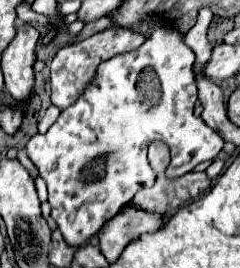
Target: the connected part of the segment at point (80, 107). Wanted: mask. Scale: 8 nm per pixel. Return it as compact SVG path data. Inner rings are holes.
M158 23L138 51L122 53L106 63L100 63L94 79L86 85L76 103L62 109L58 121L46 133L36 133L28 139L24 149L48 185L52 219L58 223L66 243L88 243L104 227L104 223L134 197L136 189L152 187L156 183L156 171L150 167L146 157L146 147L152 141L162 141L170 147L172 161L164 171L168 179L178 179L194 171L196 165L214 159L222 151L224 139L202 119L194 117L194 103L198 99L196 75L192 71L194 51L186 47L182 39L182 33L174 27Z

